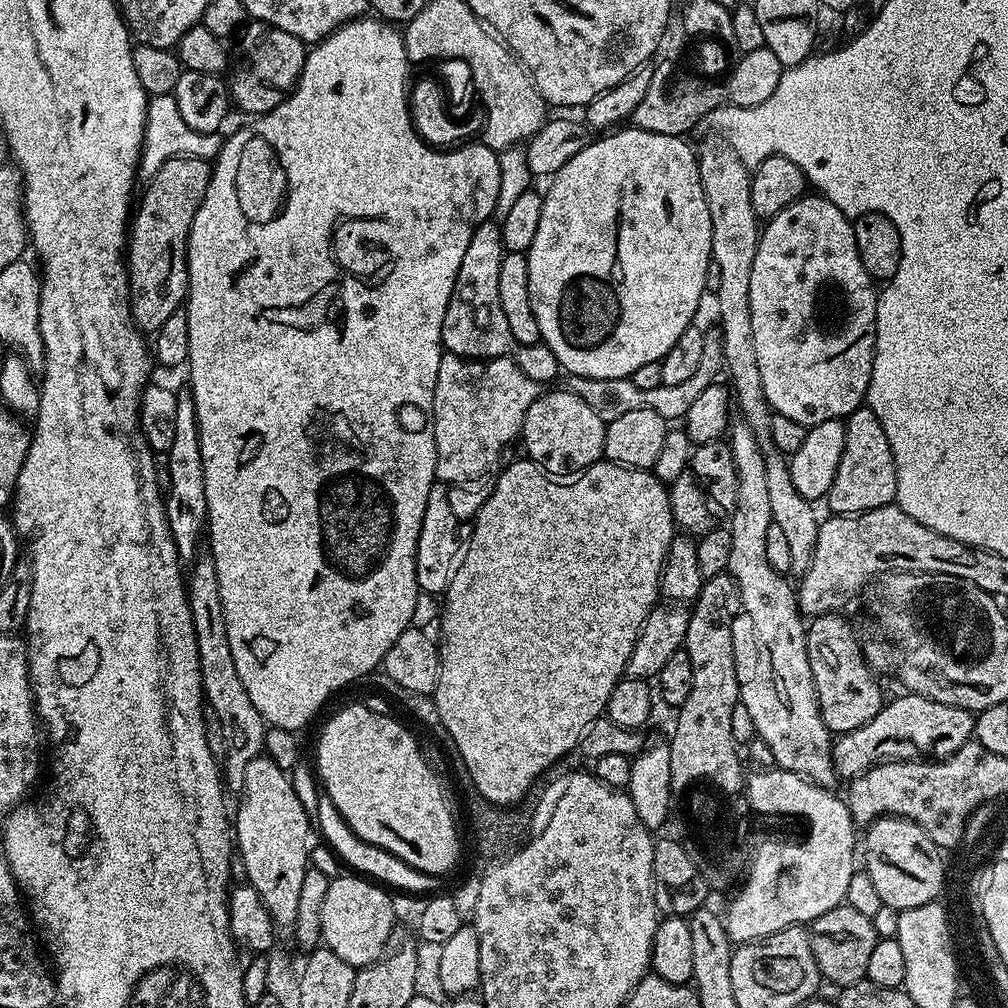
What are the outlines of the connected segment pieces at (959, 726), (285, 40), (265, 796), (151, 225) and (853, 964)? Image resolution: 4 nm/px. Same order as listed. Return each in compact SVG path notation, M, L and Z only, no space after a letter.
M903 694L897 700L889 699L878 715L870 718L866 726L853 732L845 732L835 737L832 745L832 761L836 767L836 775L840 778L860 776L876 764L885 764L888 760L918 760L921 758L943 758L952 756L956 751L973 739L976 716L966 708L946 706L946 702L934 702L925 696Z
M252 22L243 29L244 41L240 44L240 53L235 53L230 64L230 100L249 117L264 116L274 110L300 82L304 69L306 45L304 41L286 34L286 30L273 28L259 22Z
M261 754L254 758L254 762L250 762L250 766L246 766L246 778L244 779L244 787L242 789L242 795L244 797L240 800L240 805L234 808L234 844L240 847L240 860L244 863L244 872L246 875L247 883L251 884L252 889L262 898L264 908L270 914L273 925L280 930L291 930L294 926L294 922L298 918L298 898L302 891L302 878L306 878L306 870L309 868L309 851L310 841L308 842L308 820L310 824L310 812L304 809L304 804L300 801L300 796L296 793L296 788L292 785L293 777L289 773L284 772L276 763L267 756L267 754Z
M175 156L170 158L147 181L144 197L139 197L130 220L130 231L126 241L126 263L128 265L128 305L132 308L132 320L145 334L154 334L170 318L170 314L181 311L188 295L188 239L190 226L194 226L194 214L206 198L206 186L210 186L212 164L202 156Z
M847 902L822 914L814 920L810 935L811 948L814 950L815 961L818 962L821 977L836 984L837 987L848 987L866 978L867 962L870 953L880 939L876 922L873 917L859 913Z

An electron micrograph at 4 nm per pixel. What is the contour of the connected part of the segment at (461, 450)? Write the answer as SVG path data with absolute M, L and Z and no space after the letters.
M444 352L438 362L438 382L434 386L434 446L436 447L436 479L449 486L468 482L486 473L500 458L504 447L524 431L526 410L542 394L542 386L534 378L526 378L518 370L515 359L499 356L493 360L470 360Z

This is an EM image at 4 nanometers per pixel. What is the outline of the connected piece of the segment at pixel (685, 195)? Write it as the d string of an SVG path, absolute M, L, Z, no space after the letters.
M631 126L621 127L619 130L609 131L601 140L593 139L578 154L575 154L555 175L547 181L548 192L543 193L544 201L542 202L542 218L538 221L538 230L534 233L534 242L530 242L526 253L528 265L530 266L530 306L534 310L534 318L538 318L538 330L540 331L540 339L544 345L548 347L550 355L556 360L557 365L561 369L565 368L565 373L574 376L585 376L586 378L631 378L636 370L641 369L648 362L658 363L664 359L664 355L670 350L670 346L674 346L674 342L678 342L678 338L682 338L682 334L687 328L693 327L696 311L700 308L700 299L706 296L704 287L706 286L706 266L712 260L712 227L710 226L710 206L706 206L706 194L702 190L702 178L698 170L698 162L696 161L696 152L687 143L689 142L682 136L671 136L670 134L650 134L650 130L642 130L641 128L633 128Z

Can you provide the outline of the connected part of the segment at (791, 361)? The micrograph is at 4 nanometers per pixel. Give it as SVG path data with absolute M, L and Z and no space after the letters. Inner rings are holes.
M805 194L799 200L790 202L790 206L778 210L778 214L767 217L760 233L758 250L754 254L754 266L750 270L750 326L754 326L754 351L758 353L758 370L762 374L762 390L764 391L764 397L768 400L768 407L772 409L775 415L794 418L794 422L811 426L813 424L821 424L822 422L830 422L831 420L844 420L854 409L861 407L865 403L868 387L870 386L870 378L872 377L872 356L876 352L876 298L878 292L875 287L873 289L872 287L874 287L874 281L869 276L866 266L862 266L862 258L858 258L858 246L854 242L852 220L842 210L838 210L838 206L834 206L834 202L830 202L819 194Z

